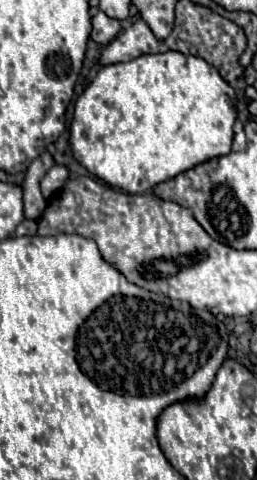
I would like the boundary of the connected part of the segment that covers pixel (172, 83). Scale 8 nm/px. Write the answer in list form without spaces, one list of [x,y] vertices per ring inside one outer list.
[[[181,52],[147,54],[129,62],[109,64],[99,70],[75,104],[71,146],[75,158],[91,174],[129,194],[141,194],[205,160],[229,154],[235,120],[235,90],[213,66],[197,56],[185,56]]]

